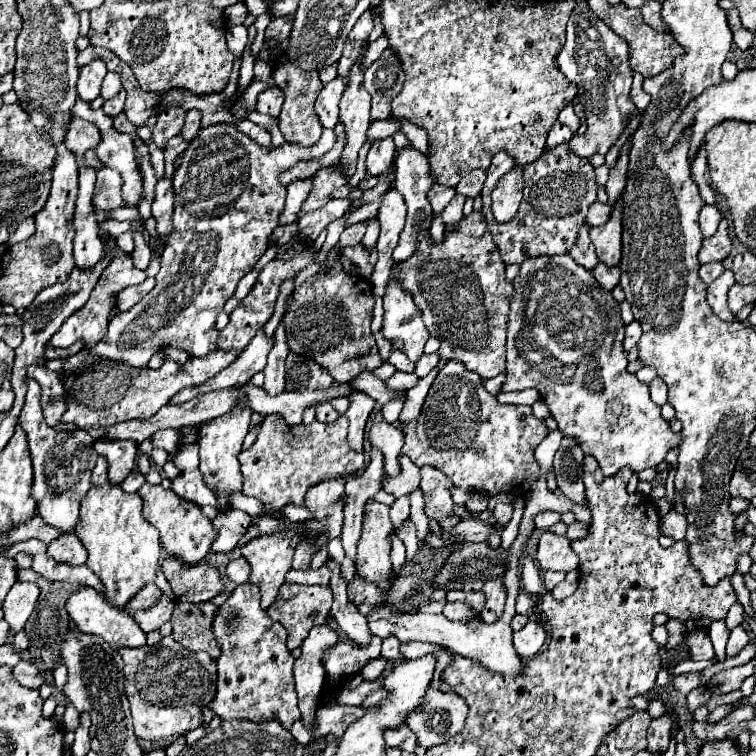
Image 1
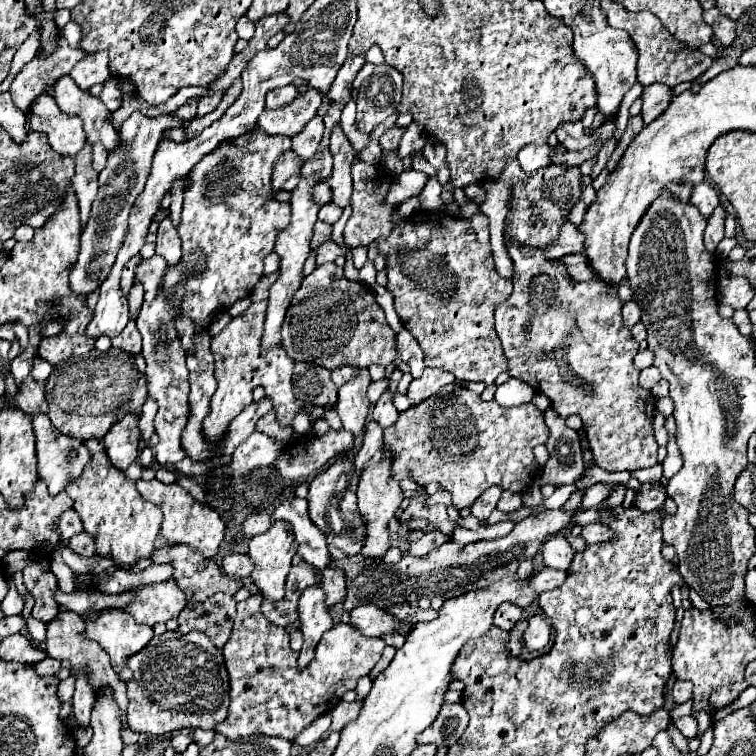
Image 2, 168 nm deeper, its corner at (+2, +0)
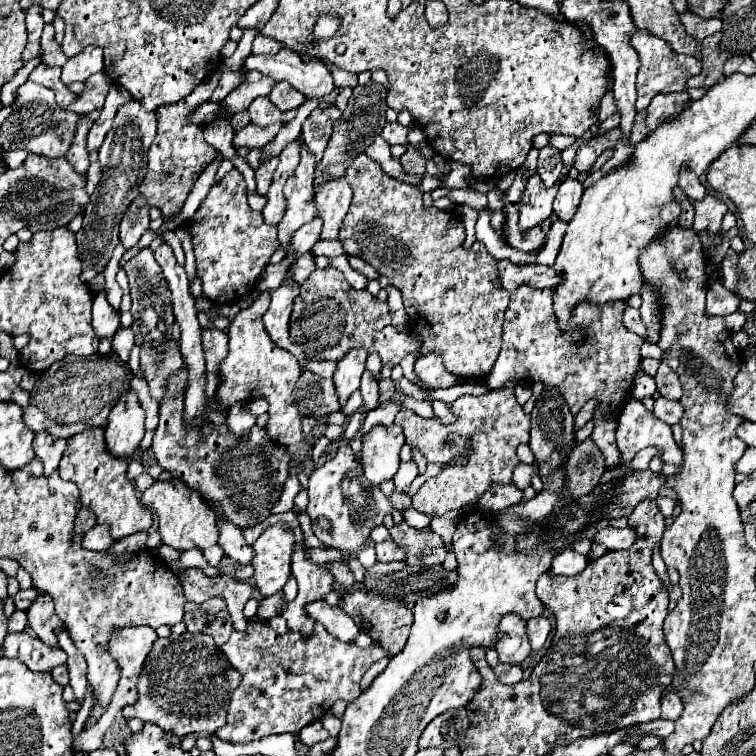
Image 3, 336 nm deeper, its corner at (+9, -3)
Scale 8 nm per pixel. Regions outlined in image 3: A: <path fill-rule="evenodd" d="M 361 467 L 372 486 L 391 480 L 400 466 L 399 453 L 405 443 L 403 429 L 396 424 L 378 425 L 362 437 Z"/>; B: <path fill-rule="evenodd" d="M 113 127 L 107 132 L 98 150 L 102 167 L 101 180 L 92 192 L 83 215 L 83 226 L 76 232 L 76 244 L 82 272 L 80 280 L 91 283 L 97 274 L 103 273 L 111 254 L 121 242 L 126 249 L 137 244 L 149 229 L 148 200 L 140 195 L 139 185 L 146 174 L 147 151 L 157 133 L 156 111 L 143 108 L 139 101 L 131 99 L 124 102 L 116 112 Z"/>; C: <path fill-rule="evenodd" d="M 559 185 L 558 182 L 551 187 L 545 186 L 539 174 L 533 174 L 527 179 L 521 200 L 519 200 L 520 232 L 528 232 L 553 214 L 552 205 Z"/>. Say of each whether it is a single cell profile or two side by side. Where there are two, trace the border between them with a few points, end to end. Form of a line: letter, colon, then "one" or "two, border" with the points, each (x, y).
A: one
B: two, border (139, 195), (126, 207), (122, 215), (118, 225), (120, 241)
C: one

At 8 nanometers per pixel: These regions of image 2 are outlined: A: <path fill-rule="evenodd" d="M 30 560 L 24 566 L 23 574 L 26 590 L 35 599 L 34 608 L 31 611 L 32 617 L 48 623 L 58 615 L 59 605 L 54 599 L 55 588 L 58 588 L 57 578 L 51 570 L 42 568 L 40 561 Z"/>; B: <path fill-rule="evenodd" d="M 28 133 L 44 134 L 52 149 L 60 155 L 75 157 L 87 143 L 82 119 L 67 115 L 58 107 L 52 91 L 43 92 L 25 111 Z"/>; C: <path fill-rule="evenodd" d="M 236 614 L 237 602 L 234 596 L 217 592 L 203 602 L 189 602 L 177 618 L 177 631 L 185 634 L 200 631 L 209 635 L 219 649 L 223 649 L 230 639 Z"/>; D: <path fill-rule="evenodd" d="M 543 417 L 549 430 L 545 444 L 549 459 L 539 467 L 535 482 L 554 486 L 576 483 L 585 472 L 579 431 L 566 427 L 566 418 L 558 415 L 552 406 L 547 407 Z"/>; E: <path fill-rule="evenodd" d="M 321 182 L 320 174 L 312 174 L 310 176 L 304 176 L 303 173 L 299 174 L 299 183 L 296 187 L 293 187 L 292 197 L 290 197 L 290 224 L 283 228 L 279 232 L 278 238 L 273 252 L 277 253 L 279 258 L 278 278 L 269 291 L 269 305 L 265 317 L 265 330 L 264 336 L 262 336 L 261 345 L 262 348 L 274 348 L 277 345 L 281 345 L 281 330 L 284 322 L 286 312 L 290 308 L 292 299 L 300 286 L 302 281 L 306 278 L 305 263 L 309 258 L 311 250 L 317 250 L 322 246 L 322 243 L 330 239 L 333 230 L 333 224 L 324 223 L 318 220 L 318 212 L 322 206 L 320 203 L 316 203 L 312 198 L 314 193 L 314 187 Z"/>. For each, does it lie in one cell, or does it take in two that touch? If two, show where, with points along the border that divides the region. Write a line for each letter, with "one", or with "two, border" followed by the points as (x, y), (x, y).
A: one
B: one
C: one
D: one
E: two, border (317, 219), (310, 240), (311, 249)

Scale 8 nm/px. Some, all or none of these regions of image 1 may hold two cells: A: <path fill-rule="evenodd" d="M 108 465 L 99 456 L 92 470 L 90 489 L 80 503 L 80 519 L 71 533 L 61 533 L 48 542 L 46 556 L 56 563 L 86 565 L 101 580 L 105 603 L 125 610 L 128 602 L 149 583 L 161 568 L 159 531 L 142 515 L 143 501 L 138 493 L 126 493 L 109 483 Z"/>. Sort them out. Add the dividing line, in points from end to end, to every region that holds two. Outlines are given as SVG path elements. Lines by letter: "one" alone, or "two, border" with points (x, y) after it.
A: two, border (73, 531), (87, 553), (85, 564)

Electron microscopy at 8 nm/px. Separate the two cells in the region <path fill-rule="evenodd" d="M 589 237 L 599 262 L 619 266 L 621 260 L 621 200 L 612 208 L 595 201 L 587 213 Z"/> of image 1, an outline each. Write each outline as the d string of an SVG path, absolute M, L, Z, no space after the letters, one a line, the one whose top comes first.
M595 201L591 205L591 210L587 213L587 225L588 226L604 226L610 220L612 212L612 206L609 203L599 203Z
M621 200L612 208L610 220L604 226L589 226L589 237L599 262L619 266L621 260Z

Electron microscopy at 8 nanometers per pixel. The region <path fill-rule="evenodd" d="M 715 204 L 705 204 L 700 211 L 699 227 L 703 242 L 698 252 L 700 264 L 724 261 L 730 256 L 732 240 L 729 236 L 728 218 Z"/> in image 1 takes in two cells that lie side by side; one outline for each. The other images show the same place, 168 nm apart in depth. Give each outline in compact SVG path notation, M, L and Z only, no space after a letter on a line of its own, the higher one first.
M705 204L700 211L699 227L702 232L703 240L710 239L716 234L724 213L715 204Z
M728 218L721 219L716 234L710 239L703 240L697 255L700 264L722 262L730 256L733 242L729 236L728 221Z

